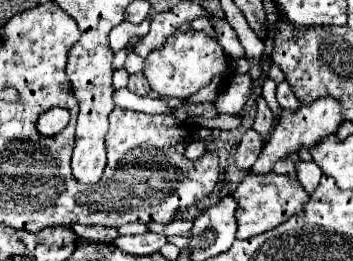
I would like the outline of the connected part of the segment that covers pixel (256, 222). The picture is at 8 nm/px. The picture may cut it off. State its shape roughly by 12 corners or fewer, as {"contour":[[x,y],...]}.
{"contour":[[252,174],[238,184],[244,240],[302,212],[310,196],[296,178]]}

